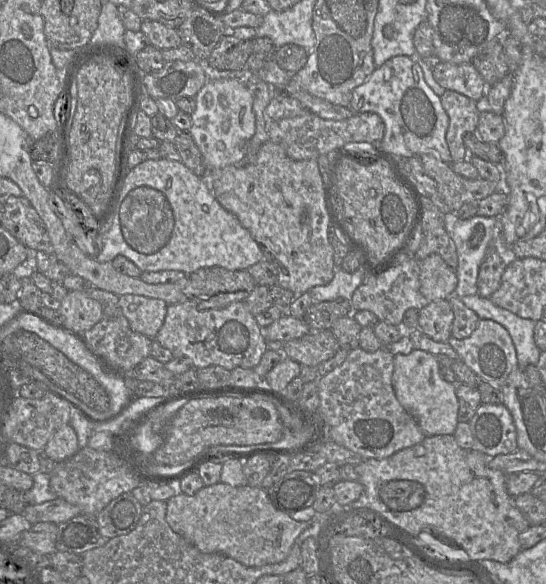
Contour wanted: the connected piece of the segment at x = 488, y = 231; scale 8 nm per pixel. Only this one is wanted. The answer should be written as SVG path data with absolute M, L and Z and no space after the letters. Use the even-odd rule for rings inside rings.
M455 213L444 215L445 229L455 244L458 257L458 265L455 270L458 284L455 289L455 295L459 298L478 293L478 272L488 248L492 247L492 240L496 239L496 221L497 218L478 215L465 220L458 218Z

